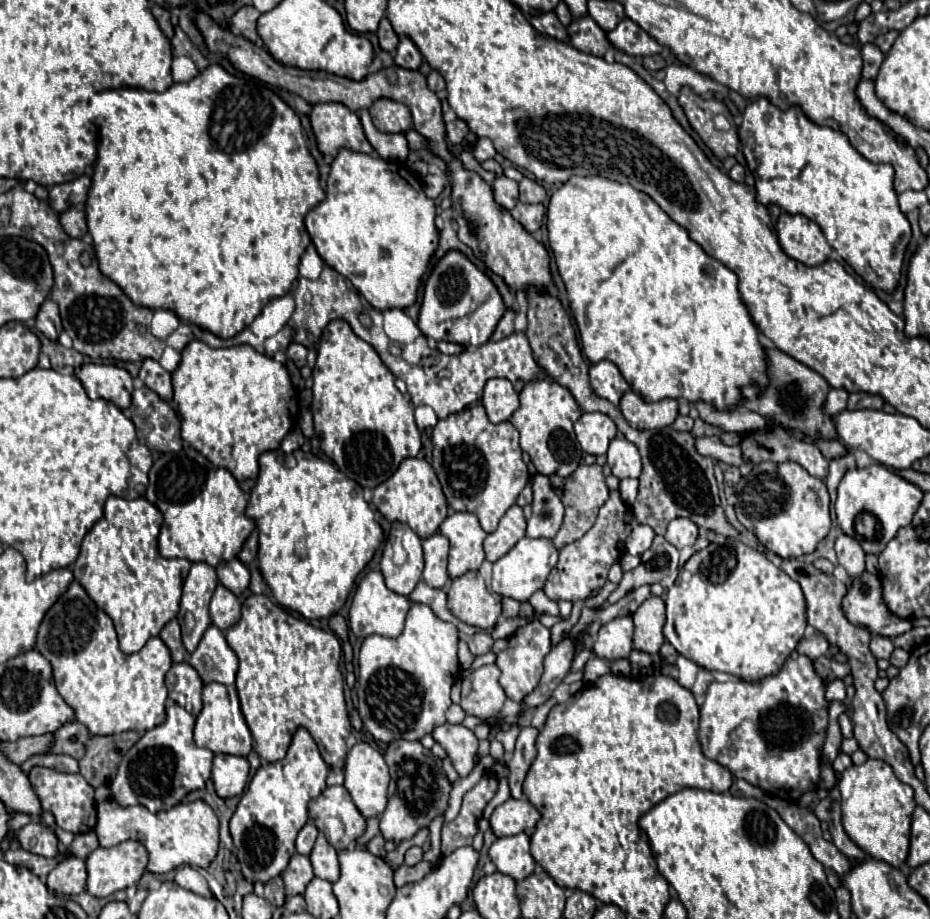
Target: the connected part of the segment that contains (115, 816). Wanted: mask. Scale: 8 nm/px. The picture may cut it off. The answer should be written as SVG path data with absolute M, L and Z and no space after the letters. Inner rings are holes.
M113 798L97 804L97 824L95 834L99 838L99 846L115 846L115 842L137 840L145 846L149 864L147 870L153 874L167 874L181 864L207 868L211 860L217 856L219 844L219 822L213 808L203 802L181 802L169 810L161 810L151 814L145 806L119 806Z

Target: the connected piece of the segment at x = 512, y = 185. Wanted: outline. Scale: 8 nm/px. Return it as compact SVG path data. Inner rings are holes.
M499 176L499 178L493 182L493 192L495 192L495 200L497 200L503 208L507 208L507 210L511 210L511 208L517 204L517 200L519 200L517 182L511 180L511 178L507 178L507 176Z

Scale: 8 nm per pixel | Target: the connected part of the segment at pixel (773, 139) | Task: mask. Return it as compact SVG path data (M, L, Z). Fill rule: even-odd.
M753 100L743 112L743 124L747 134L753 136L753 146L743 146L743 154L749 170L755 176L757 198L763 204L777 204L789 214L803 214L817 222L827 236L827 242L837 254L873 288L893 292L901 278L901 268L911 240L911 226L907 216L899 210L897 192L893 188L895 170L891 164L873 164L865 160L851 144L849 138L829 126L813 124L797 106L781 112L769 100Z

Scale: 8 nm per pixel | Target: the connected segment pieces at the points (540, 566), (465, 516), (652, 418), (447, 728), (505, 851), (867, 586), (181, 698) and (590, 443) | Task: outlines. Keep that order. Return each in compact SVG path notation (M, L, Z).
M521 538L505 556L493 562L493 576L491 576L491 590L499 596L515 598L519 602L527 602L533 592L543 588L547 574L553 570L559 552L555 550L553 542L547 538Z
M451 512L439 526L439 532L451 542L447 566L451 578L459 578L469 570L479 570L481 562L485 560L483 540L487 534L483 532L475 514Z
M627 390L621 396L619 408L621 408L625 420L637 430L665 428L665 426L671 426L673 420L677 418L677 400L667 398L667 400L647 404L633 390Z
M441 724L435 726L431 736L435 738L437 744L441 744L453 764L453 768L457 770L457 774L463 778L467 776L473 766L475 766L475 756L477 756L477 738L475 734L465 728L463 724Z
M523 832L497 838L489 848L489 858L495 862L499 872L511 876L513 880L527 878L535 868L535 860L529 852L529 836Z
M863 572L853 580L853 586L843 598L843 610L851 624L869 628L873 634L881 634L887 638L899 636L913 628L911 620L899 618L889 612L883 600L879 576L869 572Z
M189 662L173 664L165 676L165 686L169 690L169 698L183 706L189 714L199 714L203 680Z
M583 412L583 416L575 422L577 442L587 454L605 454L609 442L617 434L615 422L601 412Z

